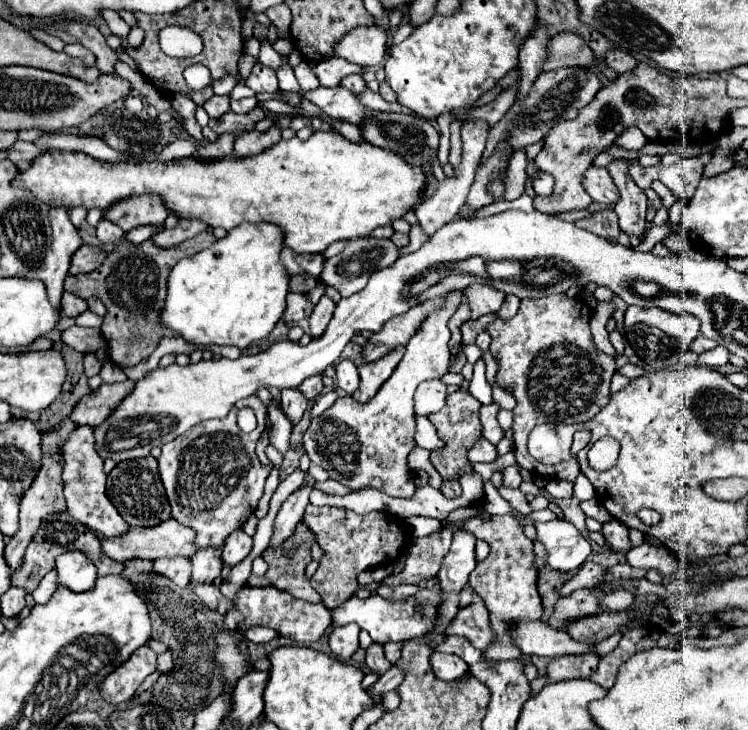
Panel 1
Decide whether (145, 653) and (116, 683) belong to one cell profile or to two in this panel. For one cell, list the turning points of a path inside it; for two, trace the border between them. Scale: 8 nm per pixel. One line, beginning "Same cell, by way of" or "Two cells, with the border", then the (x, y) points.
Same cell, by way of (134, 671)

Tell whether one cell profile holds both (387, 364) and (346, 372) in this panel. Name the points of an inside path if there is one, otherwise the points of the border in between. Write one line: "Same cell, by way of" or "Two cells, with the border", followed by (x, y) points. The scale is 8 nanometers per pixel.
Two cells, with the border (353, 396), (353, 393), (357, 391), (360, 385), (358, 368)

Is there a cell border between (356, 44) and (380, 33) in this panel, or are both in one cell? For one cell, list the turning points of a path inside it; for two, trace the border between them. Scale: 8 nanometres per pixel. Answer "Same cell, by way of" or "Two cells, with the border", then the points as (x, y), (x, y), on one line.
Same cell, by way of (371, 48)

